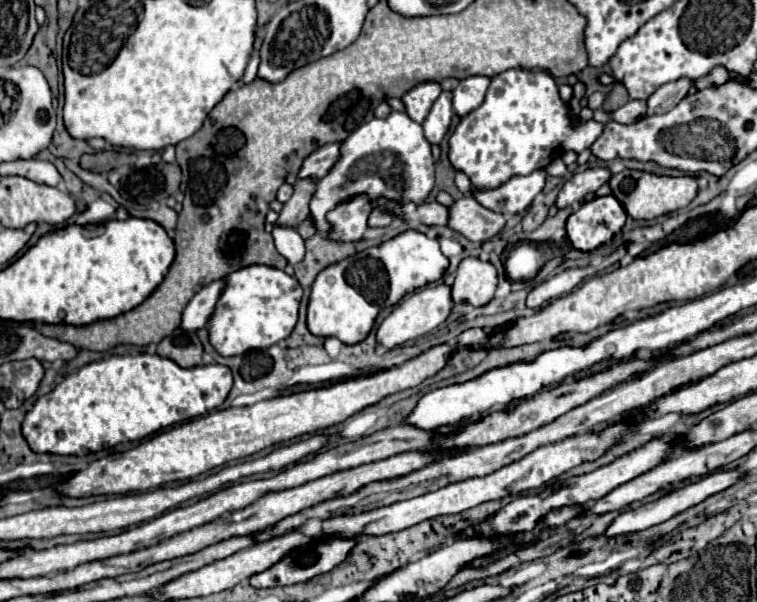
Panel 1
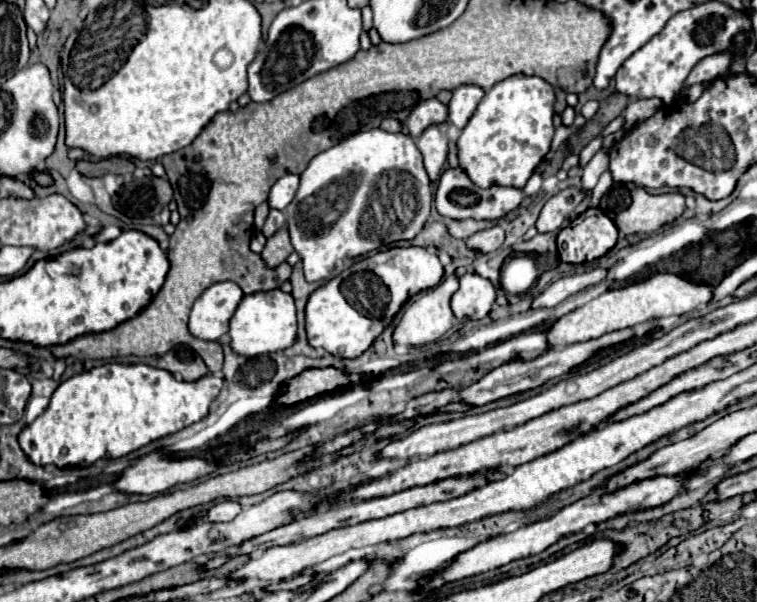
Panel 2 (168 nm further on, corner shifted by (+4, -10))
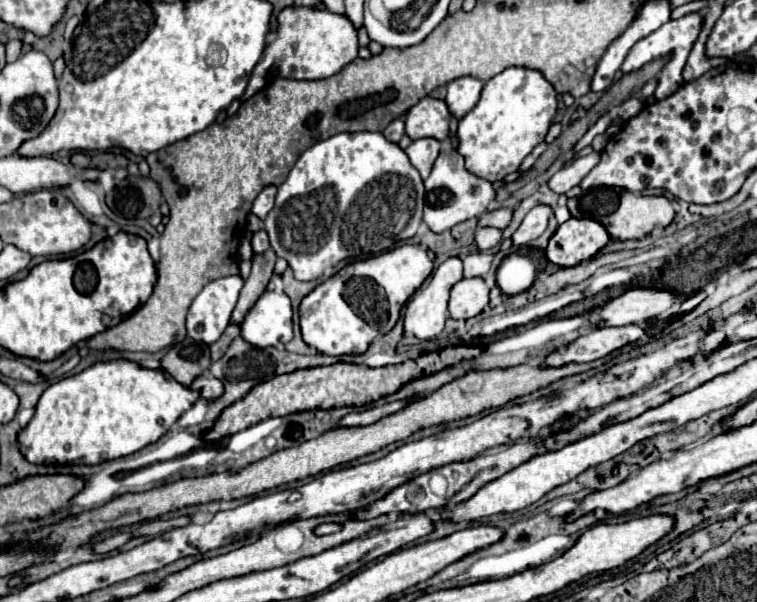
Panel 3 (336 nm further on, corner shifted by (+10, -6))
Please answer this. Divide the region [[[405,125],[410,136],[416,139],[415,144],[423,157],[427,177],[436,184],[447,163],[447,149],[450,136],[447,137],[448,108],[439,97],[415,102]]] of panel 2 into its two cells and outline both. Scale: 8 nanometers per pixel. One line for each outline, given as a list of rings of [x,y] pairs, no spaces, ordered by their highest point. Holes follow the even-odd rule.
[[[439,97],[429,98],[420,102],[415,102],[405,125],[410,136],[416,139],[423,134],[424,130],[431,125],[448,123],[448,108],[440,101]]]
[[[449,123],[431,125],[423,134],[416,138],[415,144],[423,157],[423,164],[427,177],[431,183],[436,184],[444,171],[447,163],[447,149],[450,136],[447,137]]]

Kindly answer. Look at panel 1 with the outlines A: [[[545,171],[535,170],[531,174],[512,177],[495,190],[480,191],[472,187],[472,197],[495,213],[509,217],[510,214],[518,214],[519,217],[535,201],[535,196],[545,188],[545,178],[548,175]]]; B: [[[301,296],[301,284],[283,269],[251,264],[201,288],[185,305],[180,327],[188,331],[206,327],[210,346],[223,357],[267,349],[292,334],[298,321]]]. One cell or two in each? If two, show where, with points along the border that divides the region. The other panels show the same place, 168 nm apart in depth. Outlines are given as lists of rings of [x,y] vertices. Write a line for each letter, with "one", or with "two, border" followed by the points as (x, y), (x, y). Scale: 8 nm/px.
A: one
B: two, border (224, 279), (222, 290), (212, 312), (207, 318), (206, 327)

